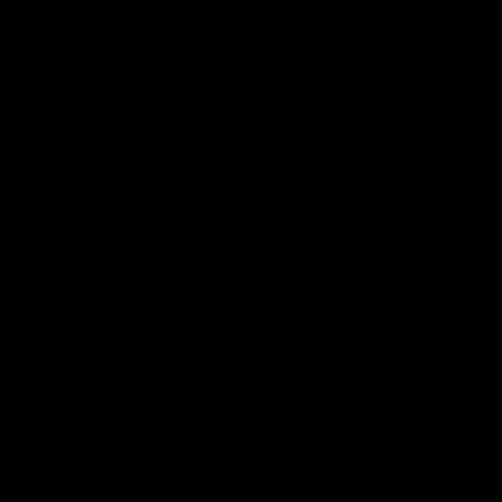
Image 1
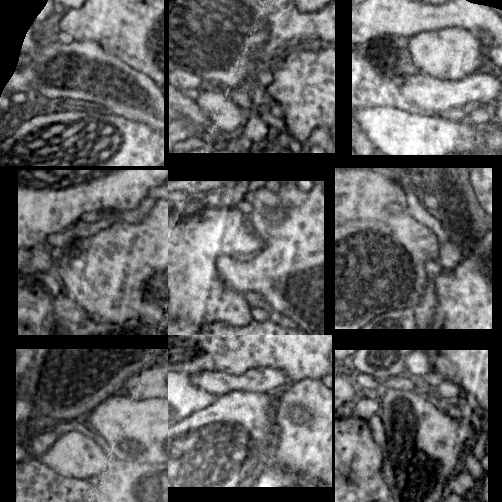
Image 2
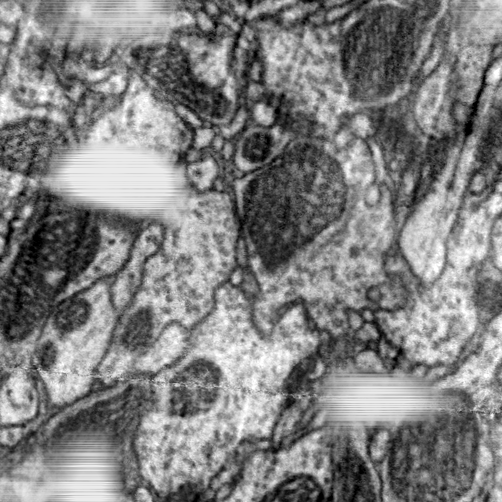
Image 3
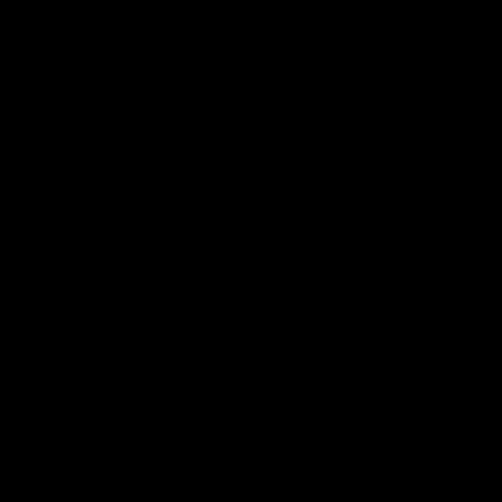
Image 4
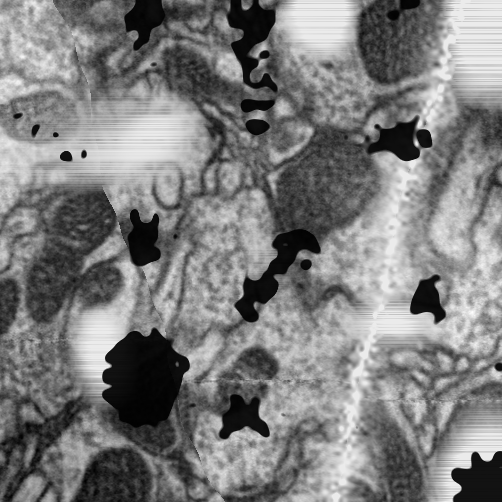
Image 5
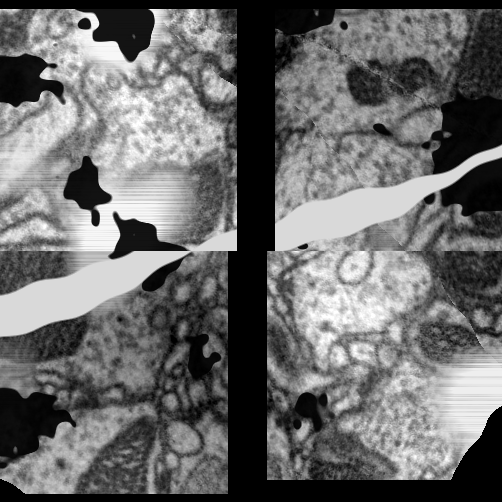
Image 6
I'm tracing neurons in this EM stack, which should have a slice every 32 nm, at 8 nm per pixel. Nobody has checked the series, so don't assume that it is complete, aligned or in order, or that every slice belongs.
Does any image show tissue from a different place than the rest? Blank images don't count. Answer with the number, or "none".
none

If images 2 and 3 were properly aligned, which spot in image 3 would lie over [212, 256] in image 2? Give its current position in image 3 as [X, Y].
[266, 344]

